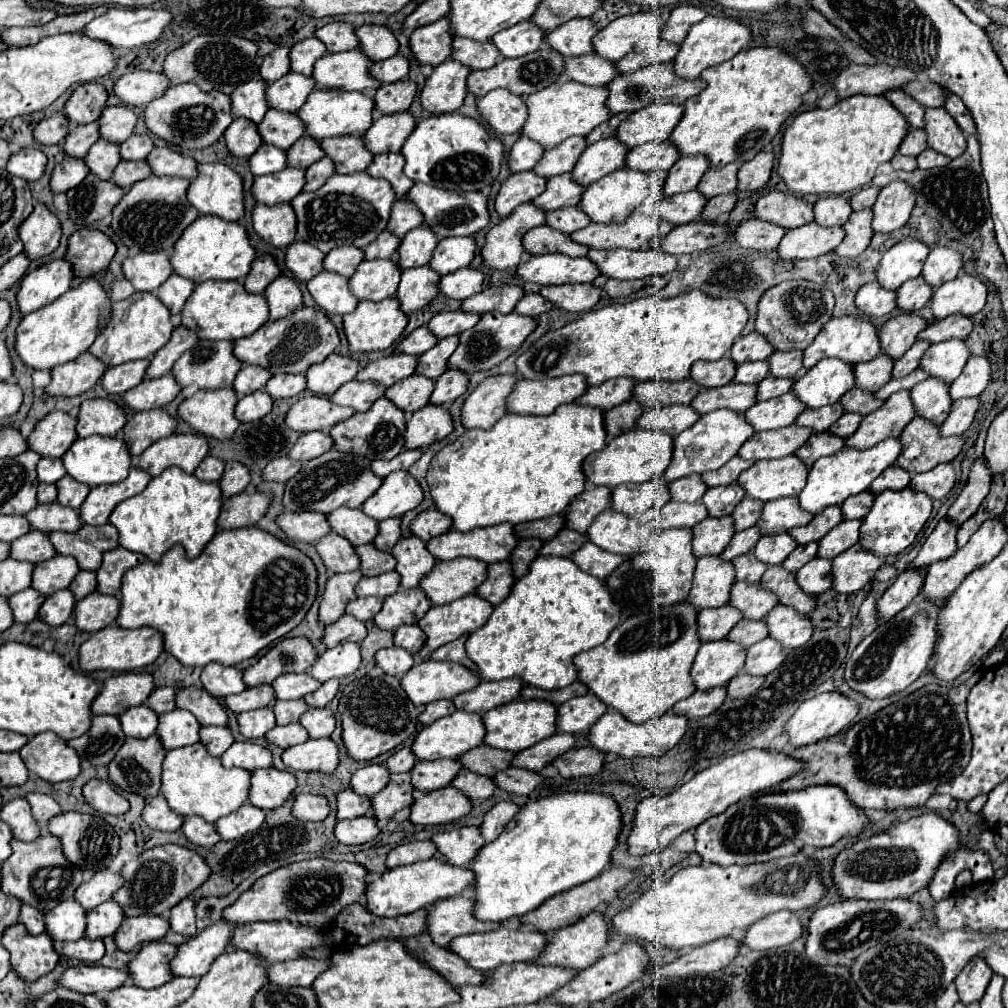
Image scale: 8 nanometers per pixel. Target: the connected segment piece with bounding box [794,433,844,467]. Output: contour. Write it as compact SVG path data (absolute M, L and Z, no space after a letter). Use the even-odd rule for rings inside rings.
M812 433L810 439L794 453L806 467L814 465L816 459L824 455L834 455L844 447L844 439L832 435L832 433Z

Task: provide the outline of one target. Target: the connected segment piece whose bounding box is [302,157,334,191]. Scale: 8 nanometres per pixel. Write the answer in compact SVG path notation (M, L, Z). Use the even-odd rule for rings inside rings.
M328 157L320 159L318 163L312 163L306 169L306 187L302 187L302 191L316 191L330 175L334 175L334 165Z

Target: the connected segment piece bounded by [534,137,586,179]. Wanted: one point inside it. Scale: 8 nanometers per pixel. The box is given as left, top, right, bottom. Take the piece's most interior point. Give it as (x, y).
(560, 159)

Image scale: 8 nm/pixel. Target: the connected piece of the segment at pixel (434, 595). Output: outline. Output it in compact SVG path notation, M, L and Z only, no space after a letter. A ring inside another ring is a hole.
M458 557L454 561L436 563L434 571L422 579L420 589L432 605L446 605L474 593L484 579L486 563L470 557Z

